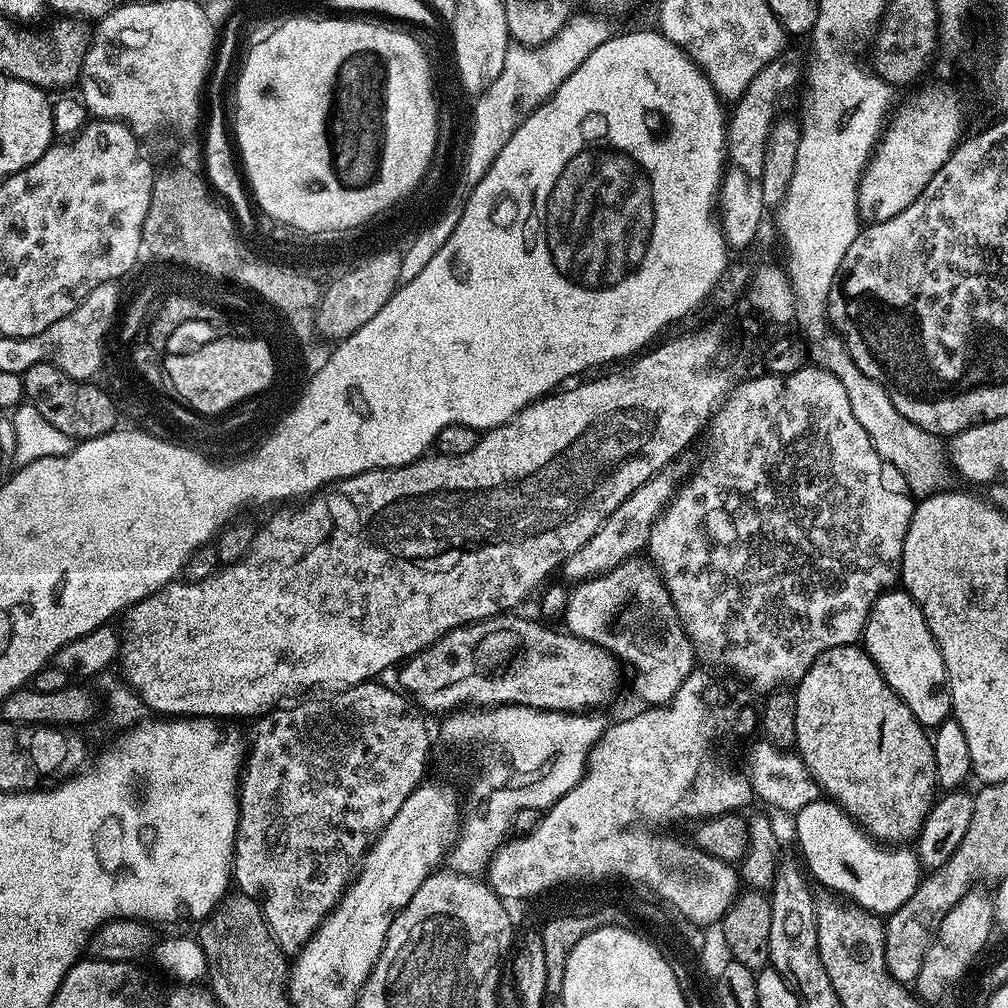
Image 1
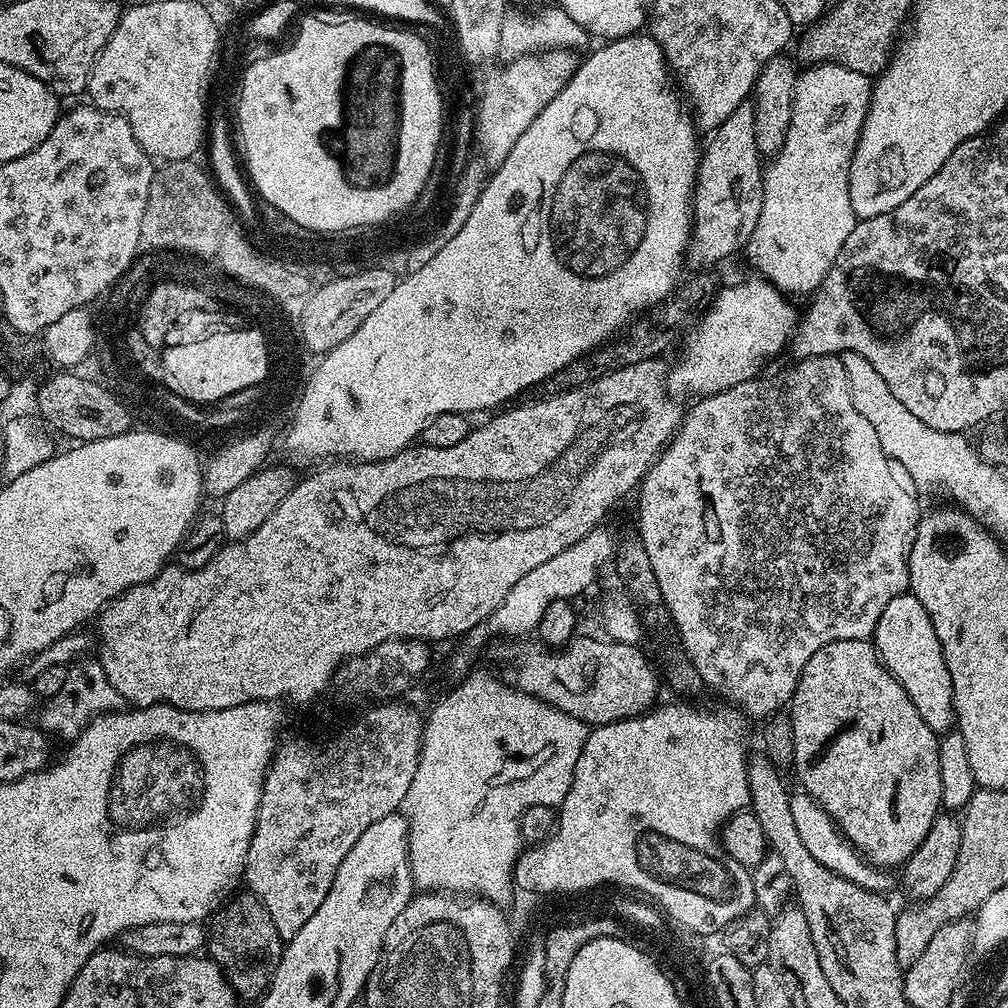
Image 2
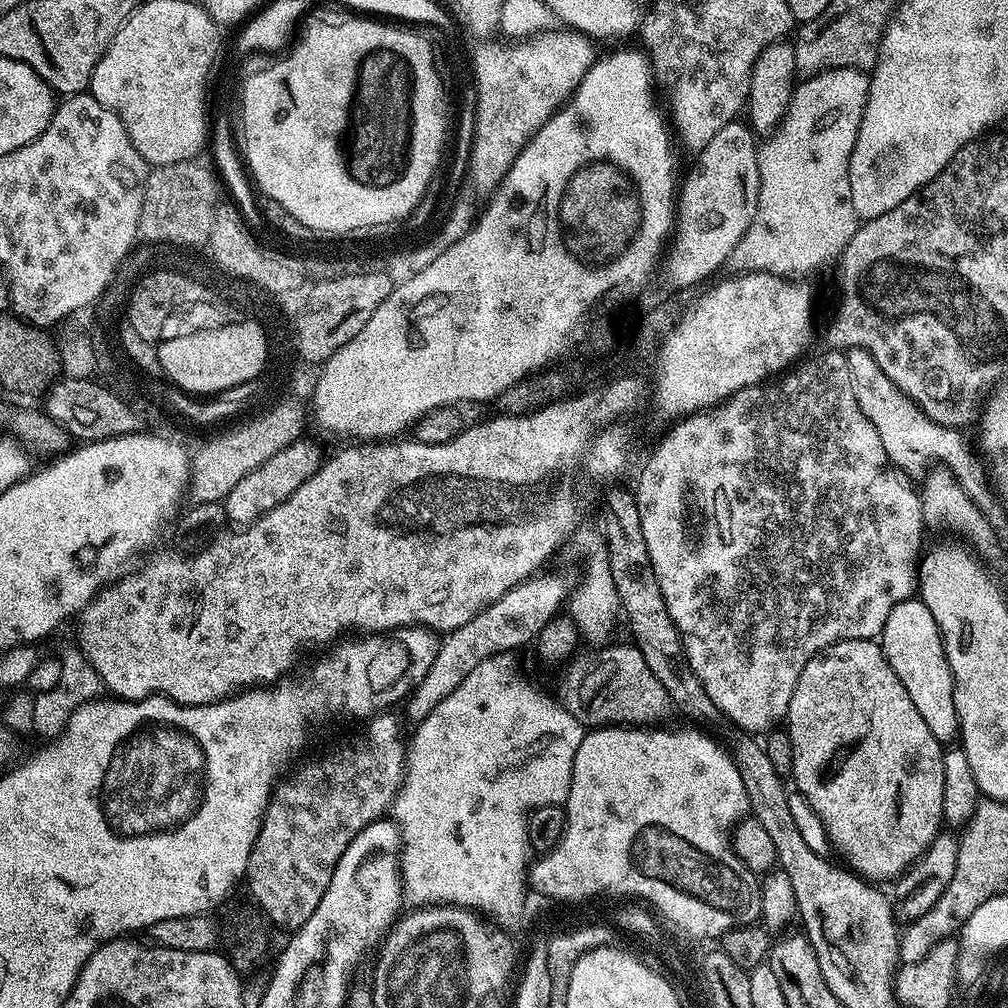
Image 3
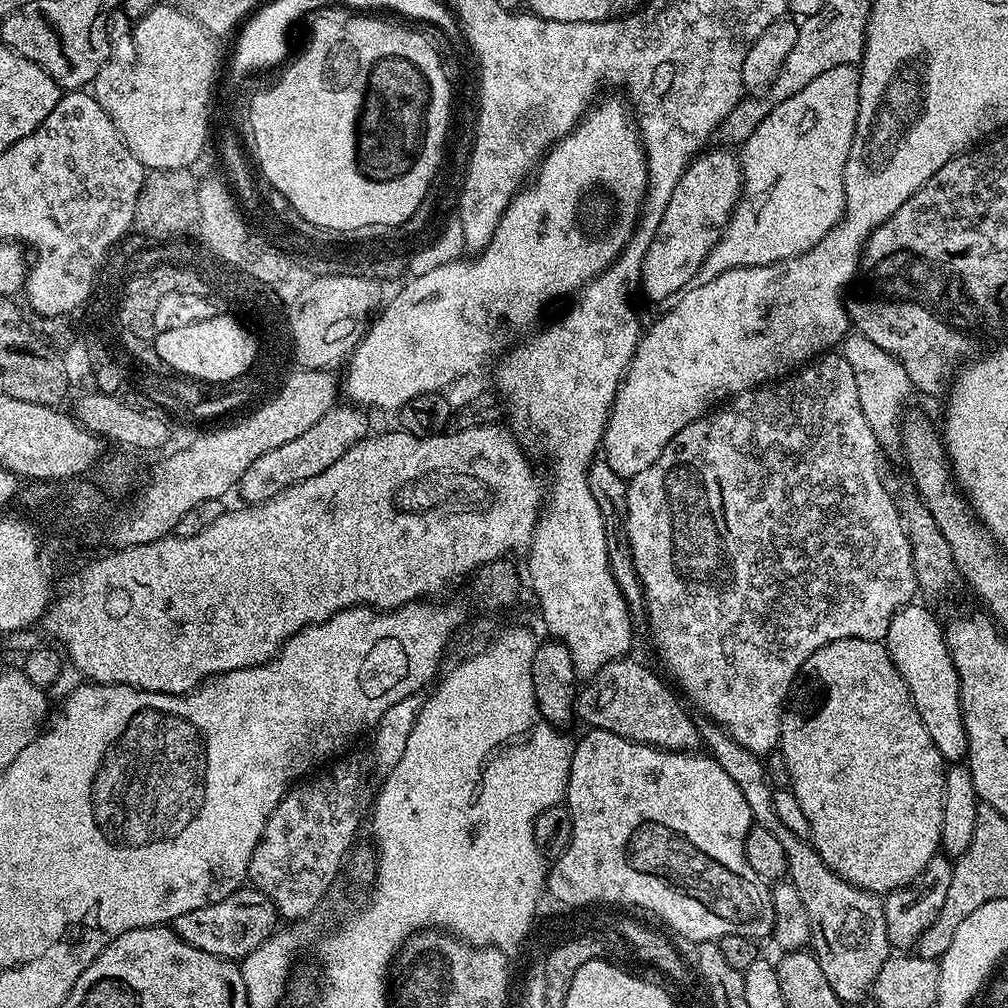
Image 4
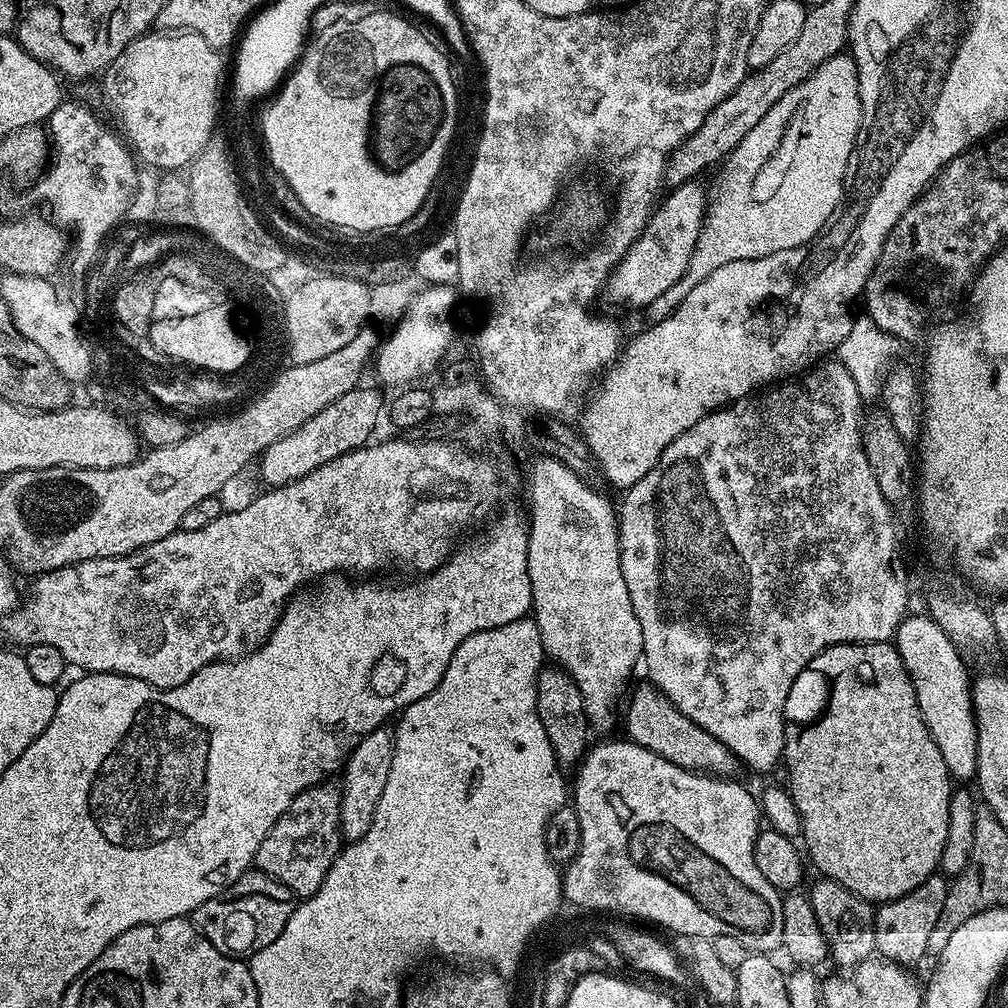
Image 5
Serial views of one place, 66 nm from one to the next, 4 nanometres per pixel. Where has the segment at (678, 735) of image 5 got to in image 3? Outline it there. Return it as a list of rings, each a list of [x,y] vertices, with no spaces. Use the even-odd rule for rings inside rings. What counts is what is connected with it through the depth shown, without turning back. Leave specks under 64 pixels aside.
[[[613,643],[599,649],[592,669],[585,674],[572,668],[564,680],[563,707],[589,729],[609,726],[660,726],[670,713],[666,686],[650,674],[650,666],[631,643]]]

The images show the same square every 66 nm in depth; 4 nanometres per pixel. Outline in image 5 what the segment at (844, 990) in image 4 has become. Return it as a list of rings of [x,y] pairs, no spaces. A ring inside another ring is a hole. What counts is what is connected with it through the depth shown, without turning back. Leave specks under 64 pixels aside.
[[[816,878],[806,895],[814,906],[814,918],[818,918],[818,926],[822,926],[831,963],[840,967],[837,969],[851,970],[876,952],[876,918],[869,901],[827,878]]]

